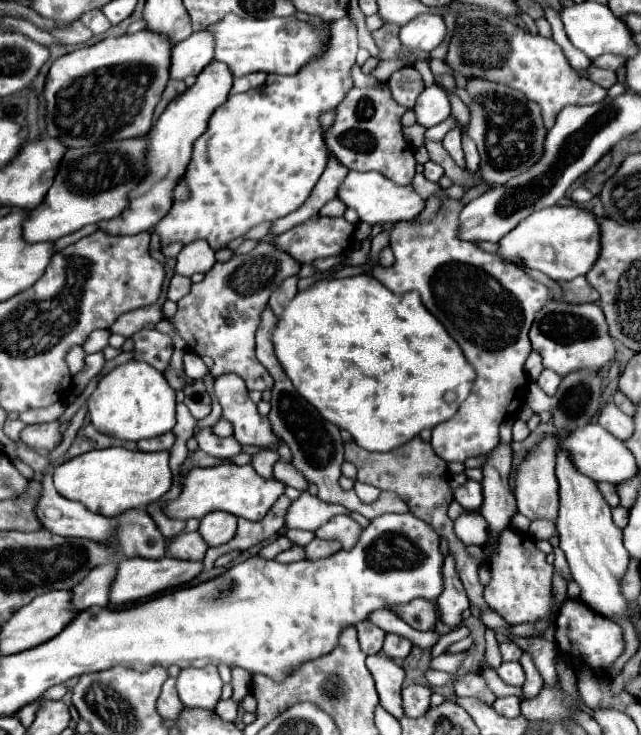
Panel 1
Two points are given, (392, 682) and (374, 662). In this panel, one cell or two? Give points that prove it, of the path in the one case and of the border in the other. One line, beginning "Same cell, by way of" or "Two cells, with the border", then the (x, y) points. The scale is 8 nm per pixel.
Same cell, by way of (382, 673)

